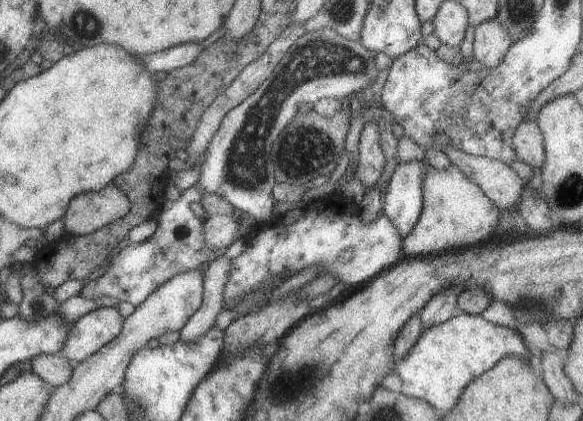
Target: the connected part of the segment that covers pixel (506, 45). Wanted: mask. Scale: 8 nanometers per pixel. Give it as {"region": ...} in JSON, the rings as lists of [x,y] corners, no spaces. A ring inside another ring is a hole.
{"region":[[[492,17],[475,26],[474,56],[489,69],[499,65],[511,47],[512,37],[498,17]]]}

